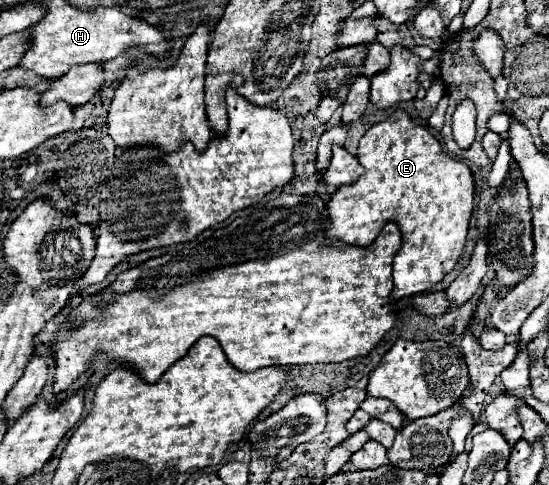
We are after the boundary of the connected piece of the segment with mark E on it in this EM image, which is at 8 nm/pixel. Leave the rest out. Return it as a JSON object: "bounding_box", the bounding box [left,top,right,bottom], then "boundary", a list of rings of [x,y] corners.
{"bounding_box":[326,109,474,301],"boundary":[[[396,109],[390,119],[372,125],[360,139],[356,157],[364,167],[364,175],[354,185],[342,185],[336,189],[336,193],[332,193],[328,201],[328,215],[332,225],[328,227],[326,235],[350,245],[364,247],[378,237],[388,221],[394,221],[402,231],[402,249],[396,254],[393,263],[392,301],[434,287],[448,271],[454,269],[466,243],[474,209],[474,175],[470,167],[464,161],[446,155],[440,141],[426,127],[416,125],[404,109]]]}

